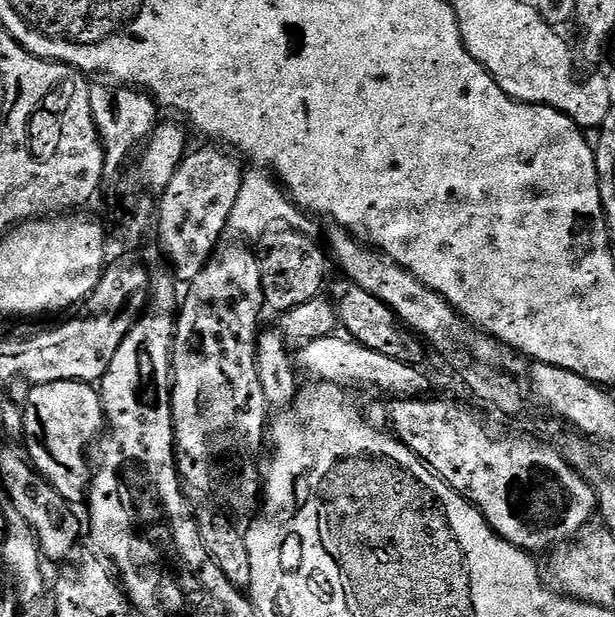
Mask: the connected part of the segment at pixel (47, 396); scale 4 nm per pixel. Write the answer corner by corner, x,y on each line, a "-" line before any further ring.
58,381
32,387
24,412
26,454
33,467
62,497
73,505
83,504
90,488
88,446
106,427
99,390
90,383

